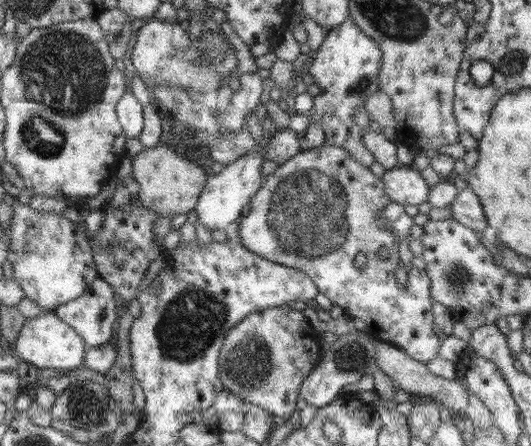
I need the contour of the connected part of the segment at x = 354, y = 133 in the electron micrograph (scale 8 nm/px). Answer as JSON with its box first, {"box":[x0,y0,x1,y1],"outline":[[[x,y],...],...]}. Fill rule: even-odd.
{"box":[307,18,382,165],"outline":[[[347,18],[337,28],[325,32],[324,41],[314,53],[308,73],[323,93],[313,97],[313,108],[307,112],[309,125],[319,125],[325,134],[325,145],[336,145],[364,165],[375,163],[374,155],[365,147],[362,140],[362,128],[353,120],[358,107],[379,91],[379,72],[382,51],[376,41],[367,37],[351,20]]]}

